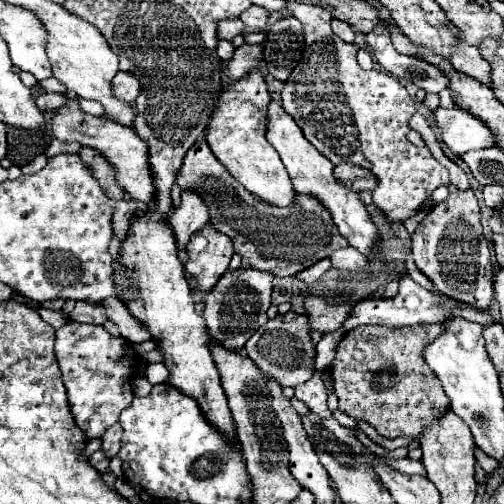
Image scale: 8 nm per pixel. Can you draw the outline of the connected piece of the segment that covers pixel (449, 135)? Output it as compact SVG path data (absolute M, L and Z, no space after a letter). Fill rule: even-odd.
M434 110L436 124L442 134L442 142L454 152L464 154L468 150L482 150L482 148L498 148L496 134L476 116L468 114L466 110Z

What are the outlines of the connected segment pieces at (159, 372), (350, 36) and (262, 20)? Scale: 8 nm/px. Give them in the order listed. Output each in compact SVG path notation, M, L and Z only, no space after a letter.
M148 364L148 368L146 368L146 378L148 378L152 384L166 382L168 370L166 370L164 364Z
M333 18L331 22L331 28L334 34L340 36L344 42L354 42L354 38L356 38L356 32L346 24L346 22L342 22L342 20L338 20Z
M250 6L250 8L240 16L240 20L242 20L248 28L258 30L258 28L264 28L264 26L268 24L268 12L266 12L264 8L260 8L260 6Z

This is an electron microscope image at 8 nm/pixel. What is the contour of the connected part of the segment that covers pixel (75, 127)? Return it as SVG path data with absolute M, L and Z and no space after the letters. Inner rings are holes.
M70 98L64 106L60 106L56 110L56 114L52 116L52 134L54 138L62 140L62 142L80 142L84 146L92 146L96 150L100 150L104 154L104 158L116 166L118 170L118 182L120 186L130 192L130 196L140 202L142 206L154 206L154 190L156 190L156 184L154 184L154 178L150 176L150 166L148 166L148 144L136 134L132 132L132 128L128 130L126 126L120 126L108 118L98 118L98 116L90 116L90 114L84 114L80 108L78 108L78 102L76 98Z

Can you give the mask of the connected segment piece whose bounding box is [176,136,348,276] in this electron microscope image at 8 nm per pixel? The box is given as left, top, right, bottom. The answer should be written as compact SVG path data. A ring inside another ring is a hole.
M204 136L196 140L196 146L184 156L184 164L176 176L176 184L184 188L194 188L206 200L210 208L210 222L216 230L230 236L234 242L234 252L242 256L244 268L258 268L272 272L276 276L296 276L320 258L328 258L334 250L346 248L348 242L340 236L338 228L332 224L330 214L322 204L304 194L296 194L296 202L288 208L276 208L258 196L250 194L232 174L216 160Z

